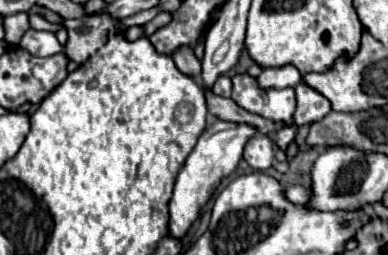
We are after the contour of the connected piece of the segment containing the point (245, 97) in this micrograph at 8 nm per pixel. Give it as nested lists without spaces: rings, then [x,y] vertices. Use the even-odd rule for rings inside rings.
[[[237,74],[233,78],[233,100],[247,112],[259,114],[273,122],[291,124],[295,112],[295,90],[263,90],[257,86],[255,78],[247,74]]]

